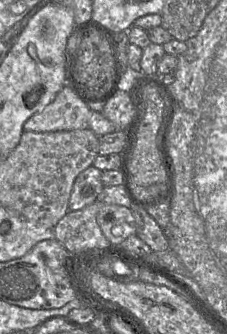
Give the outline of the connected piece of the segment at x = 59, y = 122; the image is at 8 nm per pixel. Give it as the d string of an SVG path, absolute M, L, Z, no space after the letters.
M66 85L50 104L24 123L23 129L32 132L87 129L92 112L87 103Z

